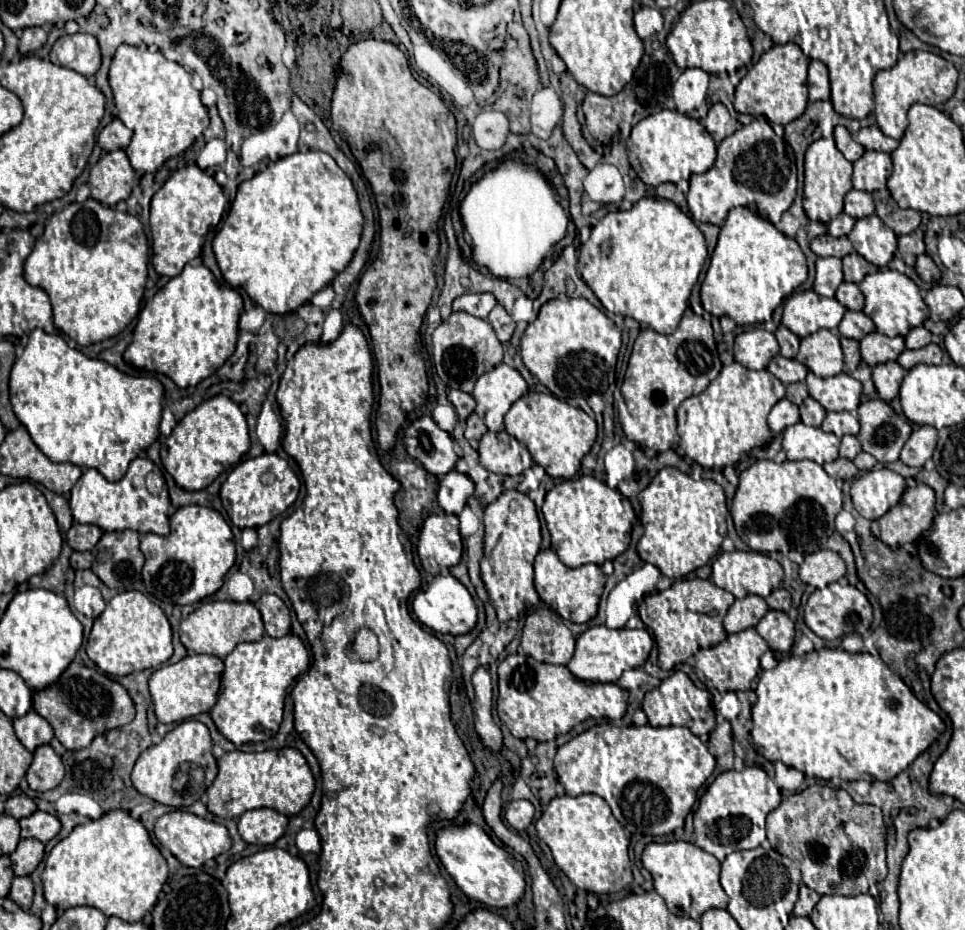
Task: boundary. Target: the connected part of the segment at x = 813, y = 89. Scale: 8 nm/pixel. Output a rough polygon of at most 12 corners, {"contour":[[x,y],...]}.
{"contour":[[809,64],[809,100],[829,100],[827,66]]}

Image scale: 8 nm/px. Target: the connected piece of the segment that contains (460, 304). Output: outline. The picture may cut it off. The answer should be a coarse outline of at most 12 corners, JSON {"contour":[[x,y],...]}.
{"contour":[[463,294],[453,302],[461,310],[487,320],[495,308],[493,294]]}

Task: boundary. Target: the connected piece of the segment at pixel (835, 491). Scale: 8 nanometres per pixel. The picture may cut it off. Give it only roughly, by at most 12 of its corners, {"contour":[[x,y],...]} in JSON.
{"contour":[[759,460],[731,516],[755,552],[813,554],[843,492],[811,460]]}

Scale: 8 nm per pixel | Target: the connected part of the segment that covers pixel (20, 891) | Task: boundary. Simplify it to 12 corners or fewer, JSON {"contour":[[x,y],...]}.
{"contour":[[29,876],[13,878],[9,898],[29,910],[33,882]]}

